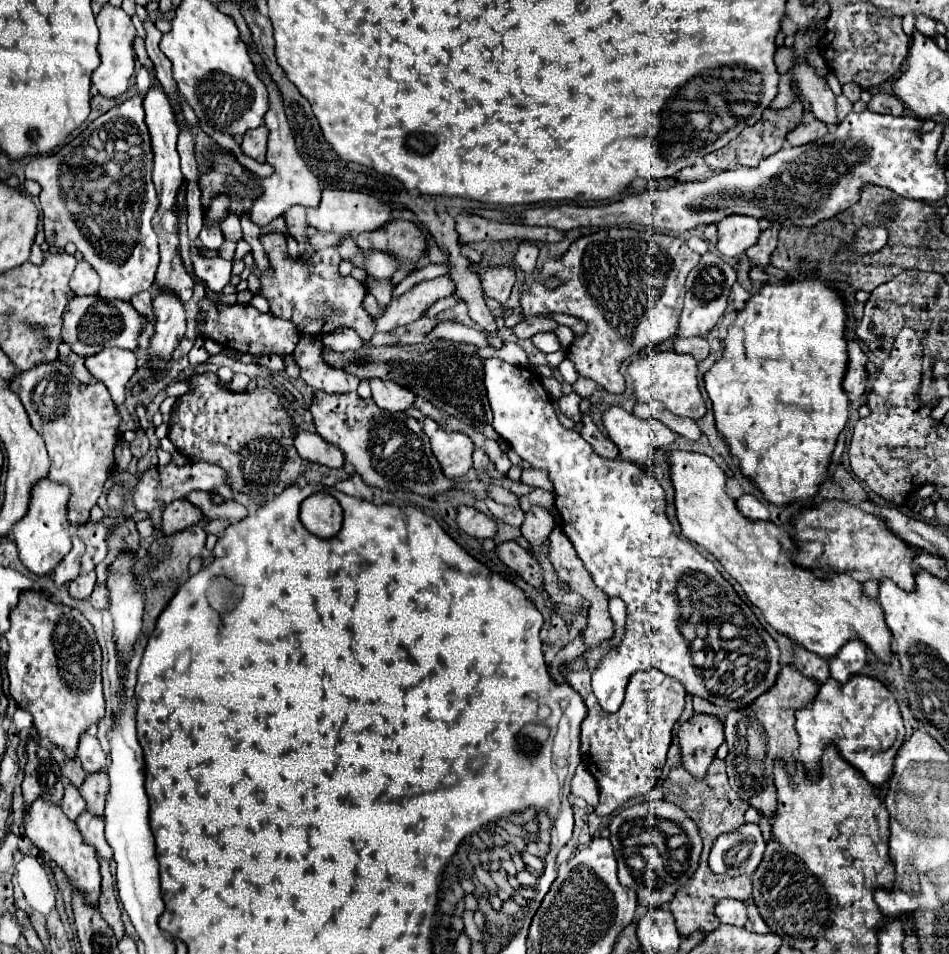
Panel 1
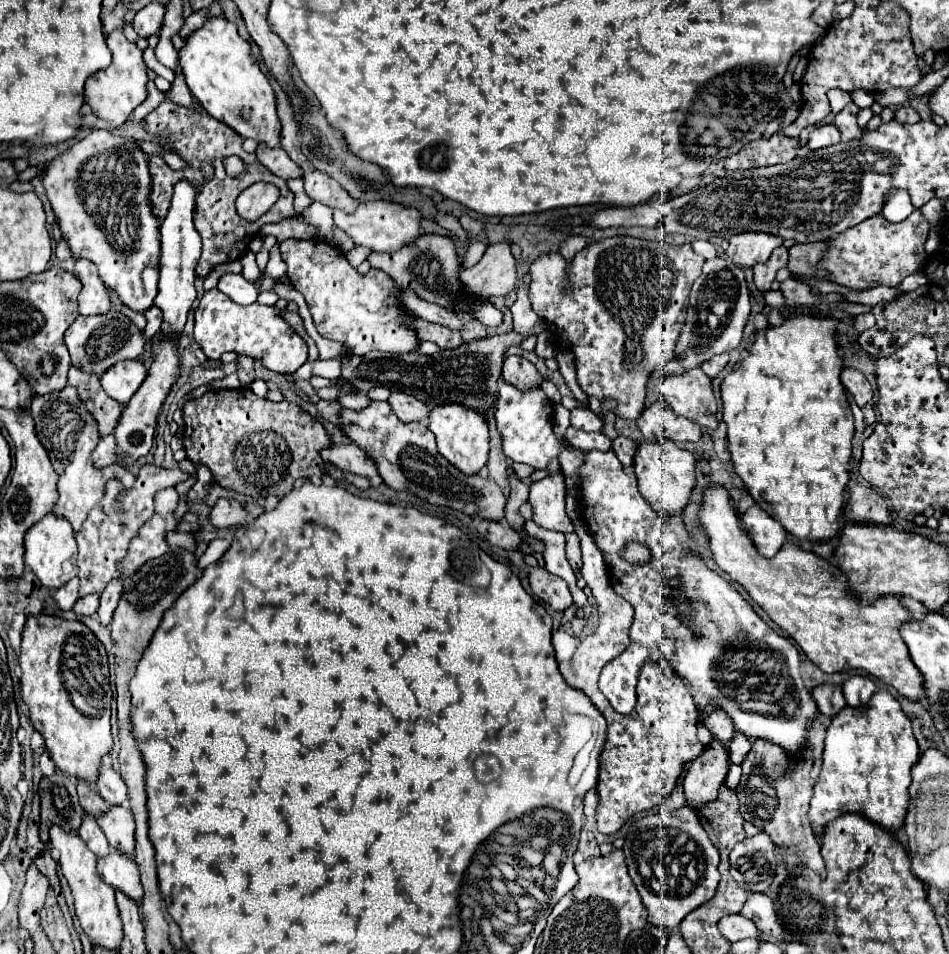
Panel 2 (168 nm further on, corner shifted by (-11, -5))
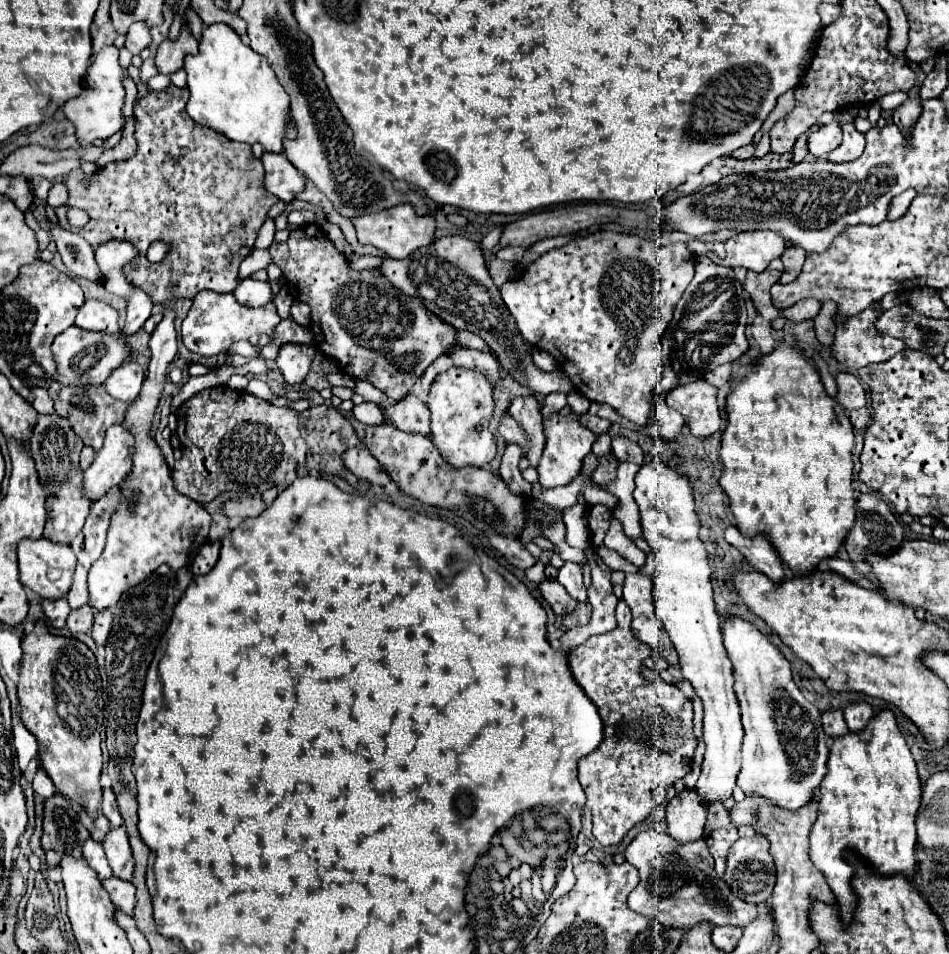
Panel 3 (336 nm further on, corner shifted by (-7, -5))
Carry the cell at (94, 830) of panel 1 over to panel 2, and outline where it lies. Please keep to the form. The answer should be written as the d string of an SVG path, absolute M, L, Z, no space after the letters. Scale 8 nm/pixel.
M120 851L118 853L108 853L104 857L98 857L98 875L112 885L114 889L120 889L126 893L130 899L140 899L142 897L142 883L140 883L140 873L138 873L138 863L134 857L126 857Z

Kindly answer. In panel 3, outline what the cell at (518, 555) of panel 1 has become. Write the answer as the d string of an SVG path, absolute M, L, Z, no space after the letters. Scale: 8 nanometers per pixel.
M546 579L546 581L540 585L540 591L542 591L544 599L550 603L550 607L554 609L556 615L570 615L570 613L574 613L576 607L578 607L578 601L572 599L572 597L568 595L568 591L566 591L558 581L548 581L548 579Z

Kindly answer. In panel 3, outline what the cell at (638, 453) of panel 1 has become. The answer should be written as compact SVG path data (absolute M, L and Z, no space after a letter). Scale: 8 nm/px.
M648 463L636 473L634 499L640 509L640 525L650 543L658 569L654 575L654 605L674 649L680 657L682 677L688 679L704 703L706 753L696 793L704 805L732 797L740 773L742 721L734 695L734 667L726 655L720 619L714 609L708 551L698 537L700 519L694 511L694 497L686 477L662 463Z

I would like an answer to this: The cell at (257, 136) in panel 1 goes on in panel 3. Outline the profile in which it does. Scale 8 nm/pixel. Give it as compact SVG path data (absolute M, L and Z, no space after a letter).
M264 153L262 157L266 169L266 189L290 203L300 191L304 191L304 175L282 155L282 153Z

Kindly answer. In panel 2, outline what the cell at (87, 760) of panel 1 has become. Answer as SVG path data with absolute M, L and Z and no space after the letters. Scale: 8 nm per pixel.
M108 763L100 765L100 775L98 775L98 781L96 781L96 789L110 805L120 805L126 799L126 783L120 777L120 773Z

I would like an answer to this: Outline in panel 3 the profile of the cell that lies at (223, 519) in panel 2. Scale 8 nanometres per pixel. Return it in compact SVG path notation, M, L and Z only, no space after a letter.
M246 497L246 499L232 499L224 505L224 513L226 517L258 517L262 511L266 509L266 503L262 501L262 497Z

